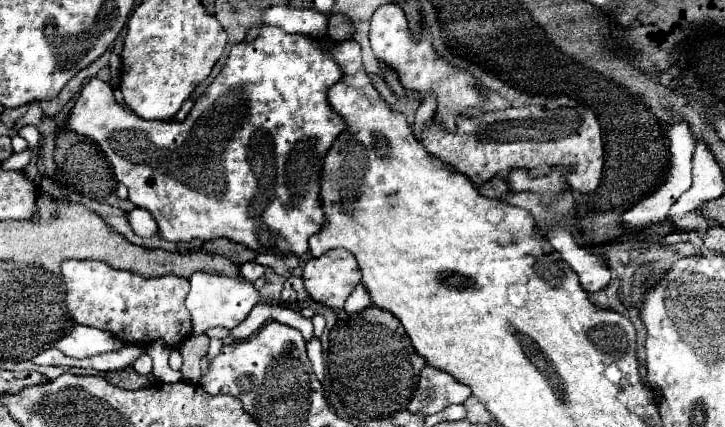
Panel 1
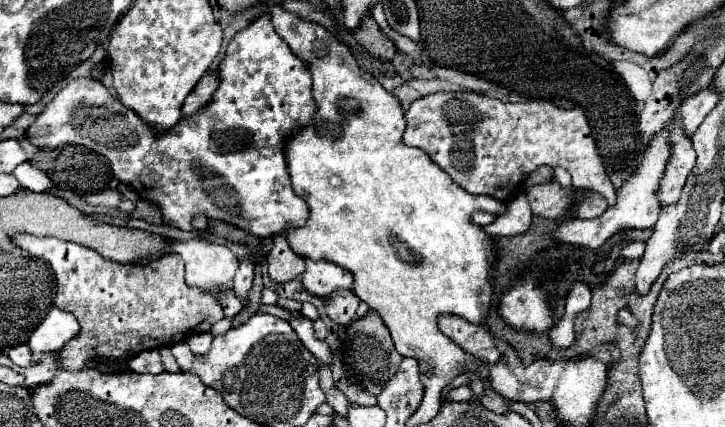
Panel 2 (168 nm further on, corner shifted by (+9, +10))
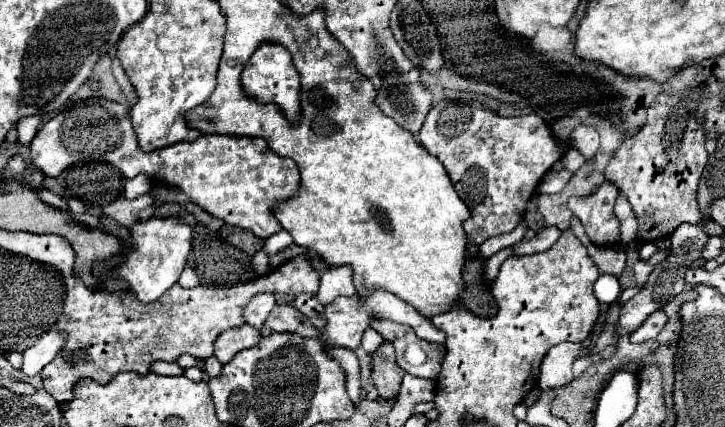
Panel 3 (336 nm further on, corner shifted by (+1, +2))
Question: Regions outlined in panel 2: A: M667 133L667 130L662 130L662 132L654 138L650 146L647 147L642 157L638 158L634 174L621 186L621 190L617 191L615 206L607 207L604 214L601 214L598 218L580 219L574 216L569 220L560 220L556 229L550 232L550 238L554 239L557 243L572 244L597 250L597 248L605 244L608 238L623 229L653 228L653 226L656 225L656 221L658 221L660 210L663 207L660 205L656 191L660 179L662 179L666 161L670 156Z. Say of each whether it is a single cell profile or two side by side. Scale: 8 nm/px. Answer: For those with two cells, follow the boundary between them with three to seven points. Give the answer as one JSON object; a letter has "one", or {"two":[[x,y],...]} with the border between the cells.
{"A":"one"}

